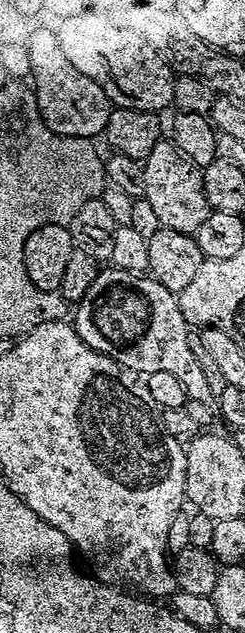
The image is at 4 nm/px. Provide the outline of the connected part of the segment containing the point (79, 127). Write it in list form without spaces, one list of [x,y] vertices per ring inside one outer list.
[[[50,27],[40,28],[31,33],[26,41],[28,68],[32,71],[31,87],[36,93],[38,110],[44,124],[55,136],[69,136],[79,140],[92,140],[105,131],[108,119],[114,109],[108,95],[94,82],[86,78],[71,64],[70,58],[62,51],[55,31]]]

